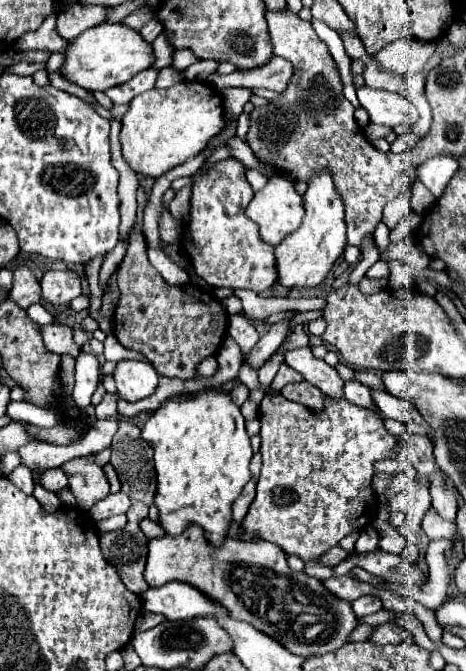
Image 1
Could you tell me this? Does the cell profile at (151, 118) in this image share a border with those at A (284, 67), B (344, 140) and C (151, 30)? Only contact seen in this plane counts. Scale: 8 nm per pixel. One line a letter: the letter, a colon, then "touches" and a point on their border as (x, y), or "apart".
A: touches (211, 85)
B: apart
C: apart

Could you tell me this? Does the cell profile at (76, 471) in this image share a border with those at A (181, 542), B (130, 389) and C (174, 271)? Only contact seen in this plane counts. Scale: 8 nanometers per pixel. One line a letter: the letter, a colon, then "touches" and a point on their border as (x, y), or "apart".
A: apart
B: apart
C: apart

